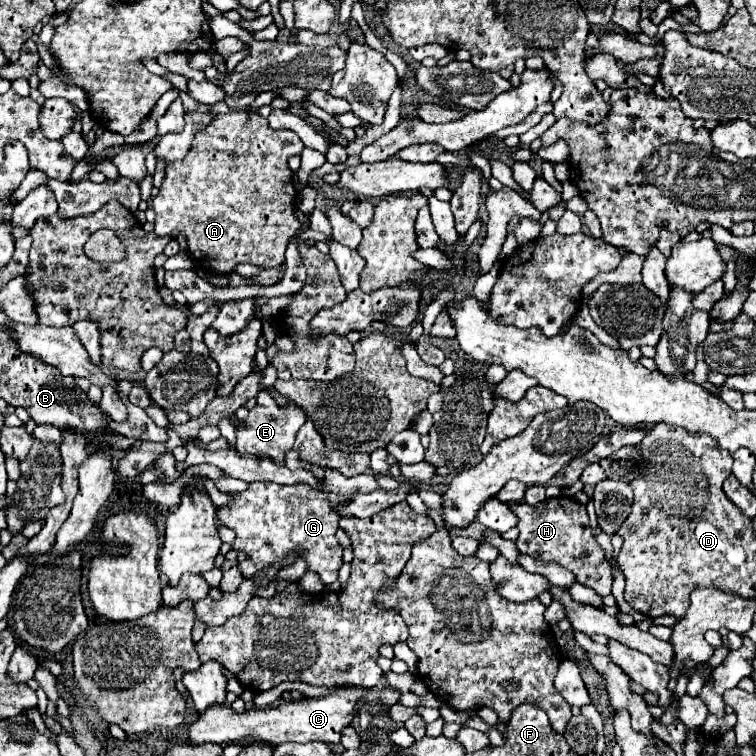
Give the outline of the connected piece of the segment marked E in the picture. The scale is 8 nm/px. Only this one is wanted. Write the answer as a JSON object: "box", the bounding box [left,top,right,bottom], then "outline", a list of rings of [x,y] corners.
{"box":[237,390,305,464],"outline":[[[261,390],[257,394],[257,406],[249,410],[249,416],[245,418],[245,426],[237,430],[237,450],[241,454],[269,456],[277,464],[283,464],[285,452],[289,452],[293,448],[295,434],[303,424],[305,424],[305,412],[301,412],[301,408],[289,406],[287,410],[283,410],[277,406],[277,402],[265,390]]]}

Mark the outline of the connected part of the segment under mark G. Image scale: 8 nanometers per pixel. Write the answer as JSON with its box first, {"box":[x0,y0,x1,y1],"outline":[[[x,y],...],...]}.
{"box":[219,482,353,588],"outline":[[[251,482],[245,492],[237,492],[235,496],[237,502],[219,508],[219,518],[237,534],[231,548],[239,552],[243,576],[253,578],[257,570],[273,566],[273,572],[269,572],[265,584],[261,586],[265,588],[277,576],[279,562],[285,558],[285,554],[295,552],[299,546],[299,556],[307,560],[309,570],[321,576],[323,584],[333,584],[339,578],[343,548],[339,546],[335,532],[341,516],[333,510],[333,504],[349,502],[353,496],[327,494],[309,484],[279,486],[273,482]]]}

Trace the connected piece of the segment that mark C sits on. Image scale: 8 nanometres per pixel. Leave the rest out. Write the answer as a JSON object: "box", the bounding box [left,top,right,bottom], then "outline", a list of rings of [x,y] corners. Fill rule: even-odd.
{"box":[187,686,365,754],"outline":[[[351,686],[345,692],[331,692],[327,696],[305,698],[301,702],[283,702],[277,708],[267,708],[267,710],[235,712],[227,704],[211,704],[205,712],[197,716],[193,724],[187,726],[187,744],[195,744],[195,746],[205,742],[227,744],[241,738],[253,738],[277,746],[283,742],[305,744],[305,742],[321,740],[321,742],[333,742],[337,746],[333,752],[343,754],[343,748],[339,744],[341,730],[351,724],[357,704],[363,700],[363,696],[365,696],[365,688]]]}

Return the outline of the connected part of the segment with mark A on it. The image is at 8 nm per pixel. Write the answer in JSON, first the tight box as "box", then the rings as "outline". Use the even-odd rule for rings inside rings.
{"box":[151,112,305,274],"outline":[[[231,112],[231,114],[219,114],[209,126],[205,126],[201,132],[197,132],[191,150],[187,152],[187,156],[183,160],[179,160],[177,164],[171,164],[165,172],[163,184],[159,188],[159,194],[153,198],[151,208],[155,210],[157,218],[155,218],[155,232],[159,232],[161,236],[177,236],[177,232],[185,232],[187,236],[187,250],[189,254],[197,260],[197,264],[207,270],[207,272],[217,272],[217,274],[231,274],[235,270],[237,264],[249,262],[249,264],[257,264],[257,266],[279,266],[283,262],[283,254],[287,248],[289,238],[301,228],[299,218],[295,216],[295,200],[297,200],[297,190],[295,190],[295,182],[293,182],[293,172],[289,168],[289,158],[293,154],[301,154],[305,148],[305,144],[301,142],[301,138],[293,132],[293,130],[275,130],[269,126],[267,118],[263,118],[257,112]]]}

